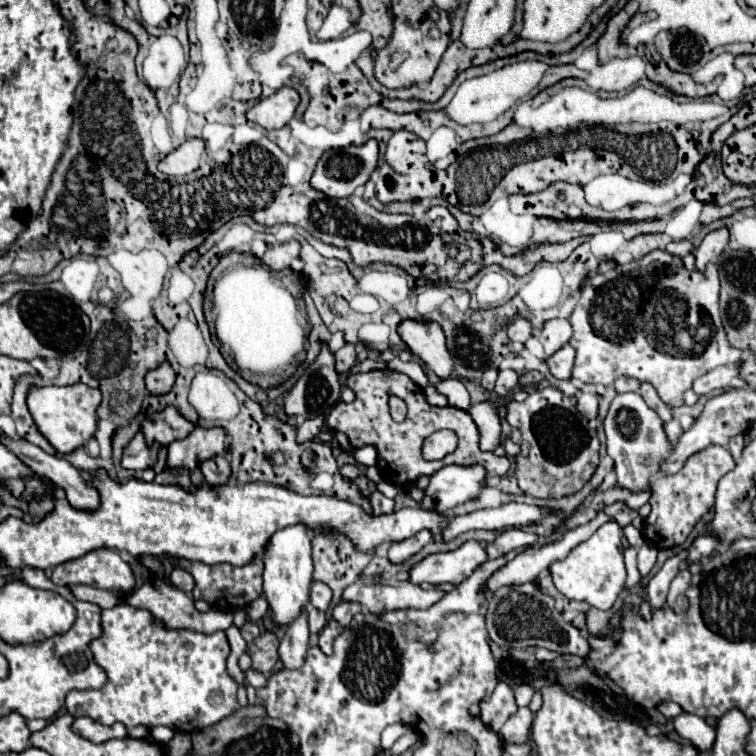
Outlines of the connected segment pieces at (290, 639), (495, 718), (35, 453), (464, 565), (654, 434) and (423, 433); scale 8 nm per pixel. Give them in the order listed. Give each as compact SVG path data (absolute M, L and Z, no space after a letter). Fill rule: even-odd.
M303 612L285 632L279 644L279 660L285 668L301 668L309 648L309 628L307 628L307 612Z
M499 682L495 692L481 702L481 720L493 732L499 732L501 726L517 712L513 688L509 684Z
M5 436L3 442L37 476L49 478L59 488L63 488L67 494L67 500L73 508L99 508L99 492L95 492L95 488L91 488L91 484L87 484L87 476L81 474L81 470L77 470L75 466L71 466L67 460L51 456L51 454L43 452L39 446L25 442L25 440L13 440L13 438Z
M471 540L461 544L453 552L441 552L441 554L431 554L419 564L411 568L411 582L413 584L461 584L465 578L469 578L483 562L487 560L485 548Z
M635 392L617 394L605 418L605 436L607 454L615 462L617 486L629 492L647 490L651 478L661 470L663 460L669 454L669 440L663 430L663 420L657 416L657 412L651 410L645 400Z
M373 370L367 374L349 374L347 386L355 392L355 400L351 404L339 402L331 410L331 414L327 418L327 426L335 432L347 434L353 448L373 444L379 454L377 468L379 468L379 474L383 480L403 488L403 486L417 482L419 476L423 476L423 474L431 476L449 464L459 464L459 466L481 464L487 468L487 478L501 478L507 474L507 470L511 466L509 458L495 456L493 452L483 452L479 448L479 430L477 430L475 422L471 420L471 416L465 410L451 408L451 406L445 406L445 408L429 406L423 396L423 390L409 376L403 376L401 372L393 372L393 370ZM389 394L401 398L407 404L407 418L401 424L395 422L389 414L389 406L387 406ZM443 428L449 428L457 434L457 438L459 438L457 450L455 450L455 454L447 456L447 460L427 462L421 454L423 440L429 434L443 430Z

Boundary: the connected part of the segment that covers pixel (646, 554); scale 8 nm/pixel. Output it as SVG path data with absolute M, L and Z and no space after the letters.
M641 546L639 554L637 554L637 568L641 572L641 576L647 576L655 564L657 558L657 550L651 546Z

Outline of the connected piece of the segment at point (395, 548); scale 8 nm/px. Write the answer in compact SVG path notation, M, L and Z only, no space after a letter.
M421 530L421 532L417 532L415 536L411 536L411 538L403 540L403 542L391 544L387 558L389 558L391 564L405 564L413 554L417 554L417 552L419 552L427 542L431 542L431 540L433 540L431 532Z

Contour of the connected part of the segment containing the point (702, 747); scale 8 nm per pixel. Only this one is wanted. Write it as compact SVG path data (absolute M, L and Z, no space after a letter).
M683 712L673 720L673 724L677 734L699 748L699 752L707 752L711 750L711 744L715 744L715 728L711 728L703 718L695 714Z

